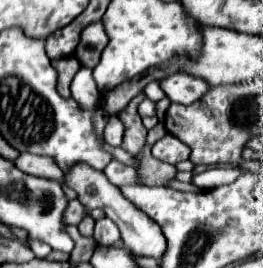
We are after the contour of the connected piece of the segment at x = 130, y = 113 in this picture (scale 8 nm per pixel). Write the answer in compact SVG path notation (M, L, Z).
M142 91L142 95L140 97L134 97L130 103L128 103L128 107L124 109L124 111L120 111L120 119L122 119L122 123L124 123L124 127L126 127L126 135L124 135L124 143L122 143L122 147L128 151L128 153L132 153L132 155L138 155L142 149L144 149L144 145L146 145L146 127L142 125L142 119L140 119L140 115L138 115L138 103L144 99L146 95L144 95L144 91Z

